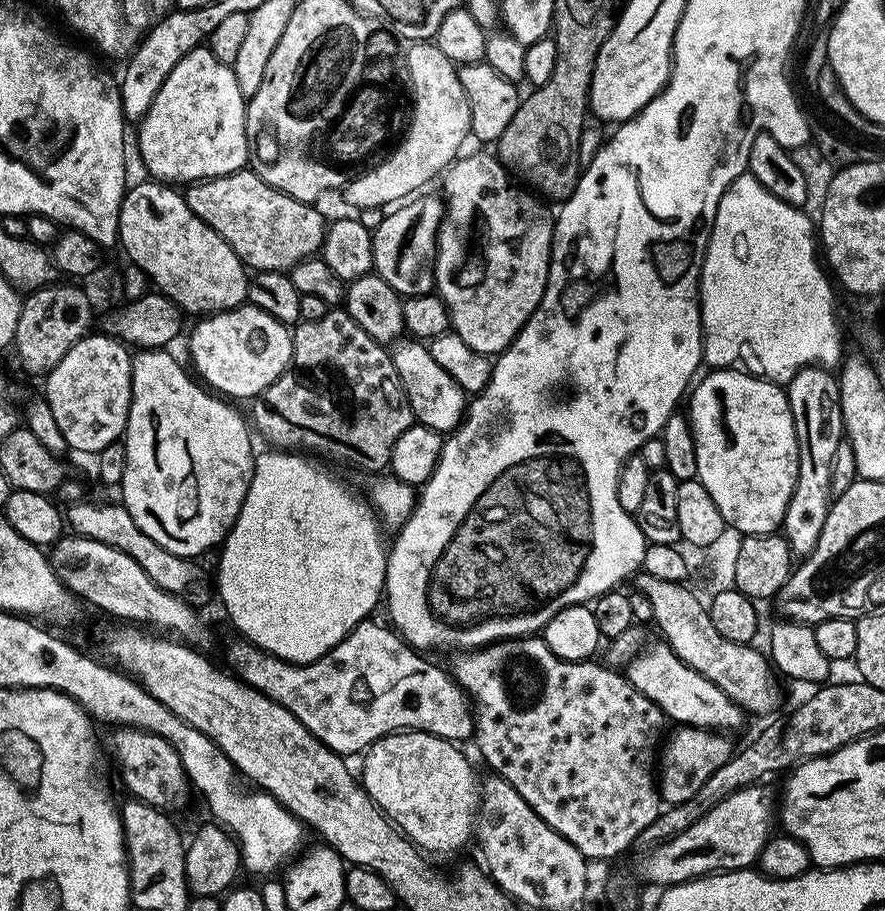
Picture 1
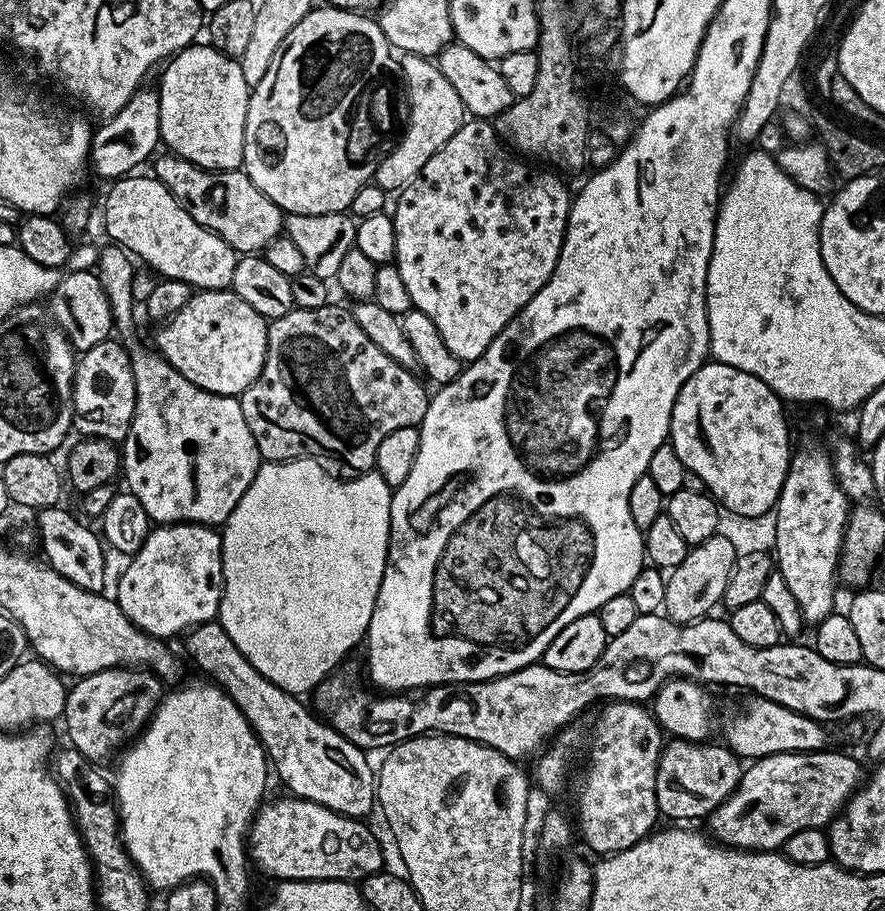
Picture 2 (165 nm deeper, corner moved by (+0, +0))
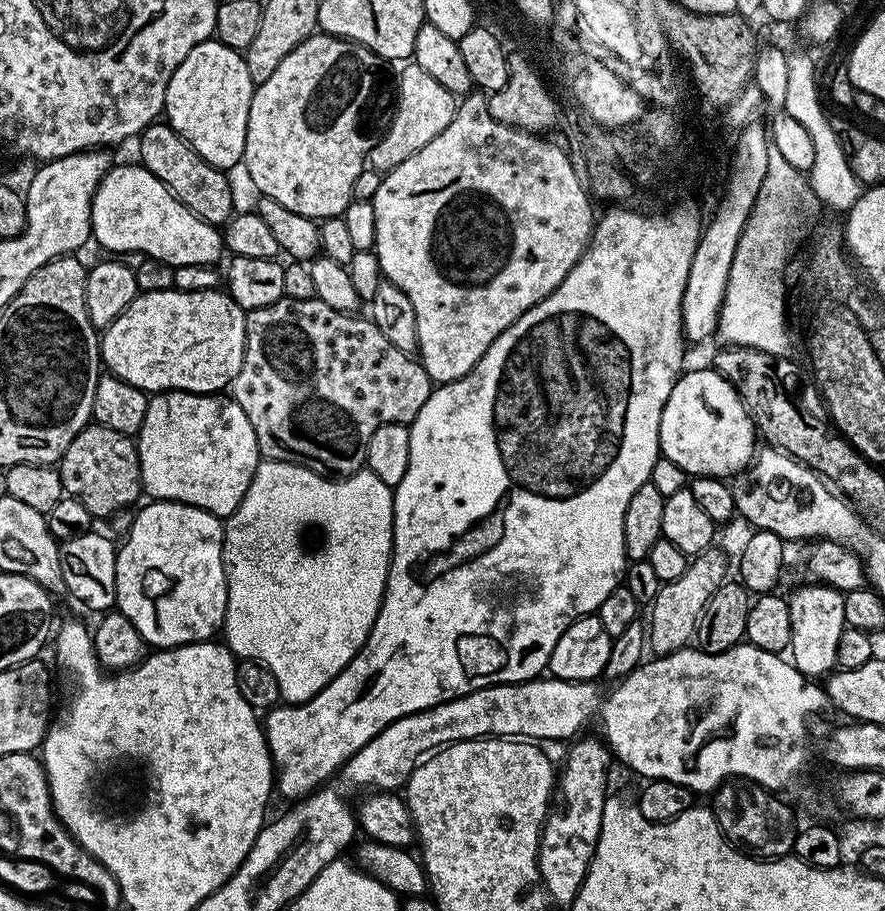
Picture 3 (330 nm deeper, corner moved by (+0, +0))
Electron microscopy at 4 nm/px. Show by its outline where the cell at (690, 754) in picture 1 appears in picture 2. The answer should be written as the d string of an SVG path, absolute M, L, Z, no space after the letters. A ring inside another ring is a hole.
M675 738L665 743L656 771L656 797L661 817L669 816L672 822L703 821L740 785L741 757L723 743L712 743Z

